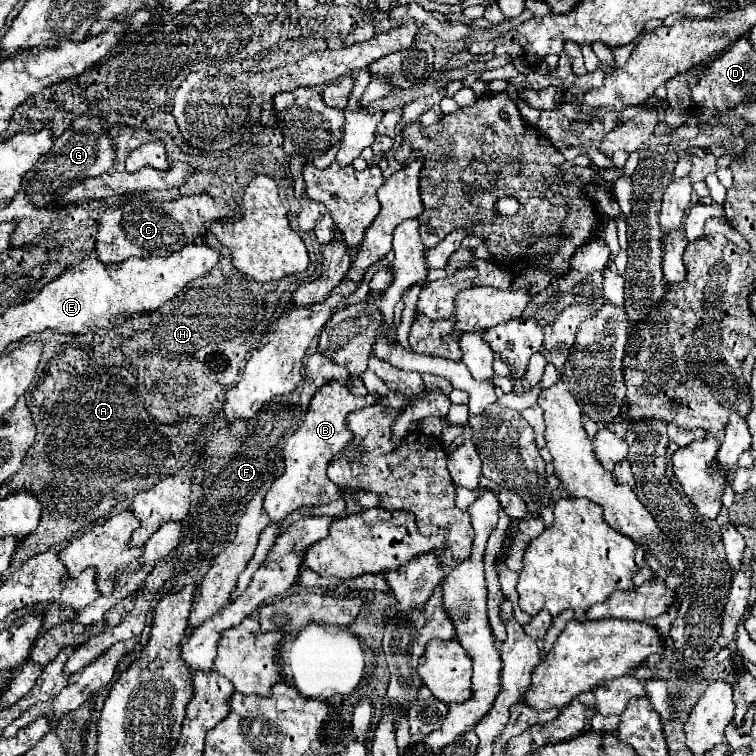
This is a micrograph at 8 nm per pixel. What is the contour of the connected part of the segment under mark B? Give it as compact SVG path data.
M339 381L325 383L311 399L300 428L285 440L285 473L275 479L263 499L263 511L273 525L279 525L287 515L303 505L327 505L339 497L339 487L327 477L327 465L335 461L351 443L347 415L365 407L365 397L353 395Z

